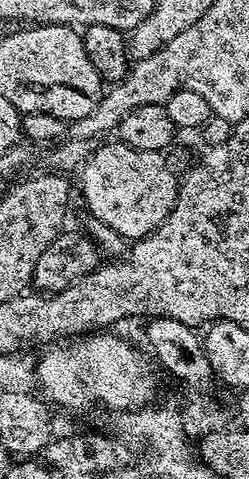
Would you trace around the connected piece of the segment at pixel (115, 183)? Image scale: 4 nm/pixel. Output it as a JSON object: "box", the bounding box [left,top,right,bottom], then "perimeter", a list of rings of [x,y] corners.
{"box":[80,142,179,242],"perimeter":[[[111,142],[95,147],[80,169],[82,200],[89,215],[112,226],[127,242],[143,240],[168,218],[178,197],[179,177],[174,177],[167,157],[161,152],[145,152],[126,144]]]}

